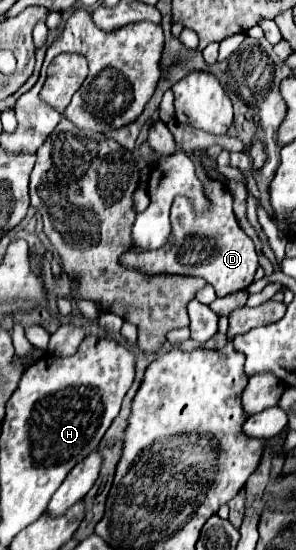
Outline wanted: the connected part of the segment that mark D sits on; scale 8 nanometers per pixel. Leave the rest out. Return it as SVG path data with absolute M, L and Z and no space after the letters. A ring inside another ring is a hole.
M218 179L204 181L204 193L210 197L210 209L206 213L196 213L190 205L190 199L176 197L170 211L172 235L166 243L166 249L146 251L140 255L124 257L126 267L146 269L146 273L166 273L166 275L194 275L202 277L216 291L216 297L226 297L230 293L246 289L254 281L254 273L258 269L258 259L254 251L252 239L238 225L232 211L232 195L226 185ZM210 183L214 183L214 191L210 191Z

